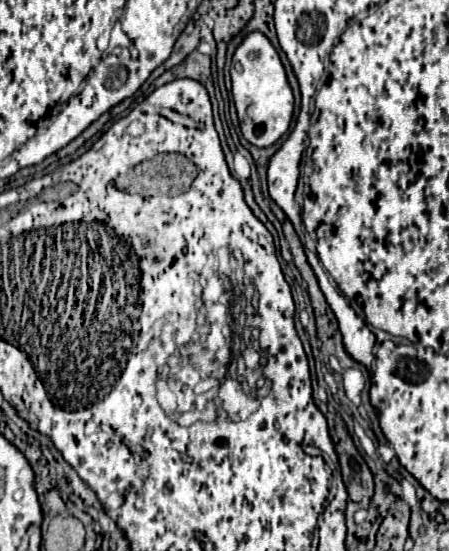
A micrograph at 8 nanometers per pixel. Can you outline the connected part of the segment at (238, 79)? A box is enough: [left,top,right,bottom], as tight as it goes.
[231,31,293,147]

